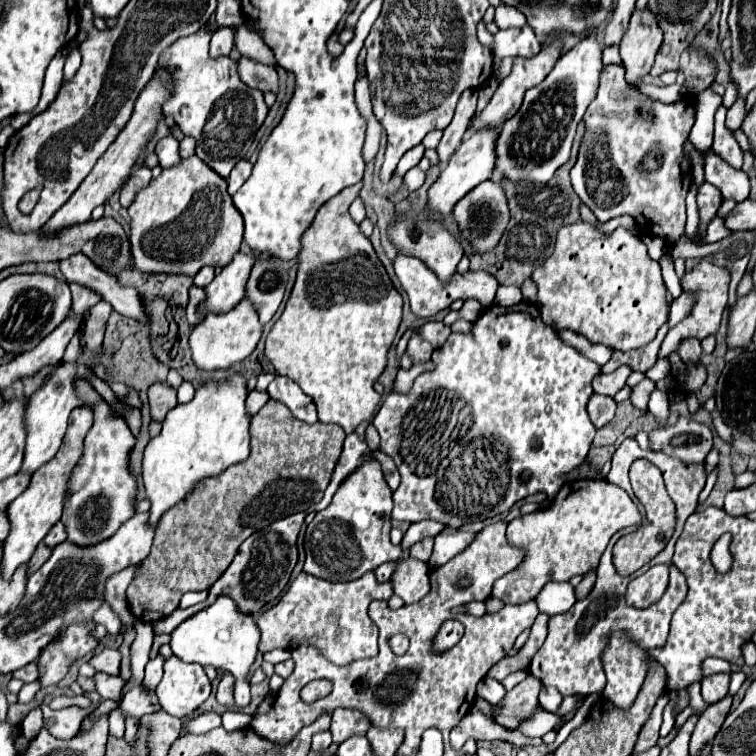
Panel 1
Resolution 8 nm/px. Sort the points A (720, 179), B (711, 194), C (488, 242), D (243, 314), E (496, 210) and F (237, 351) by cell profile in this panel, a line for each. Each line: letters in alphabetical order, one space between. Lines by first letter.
A
B
C E
D F

